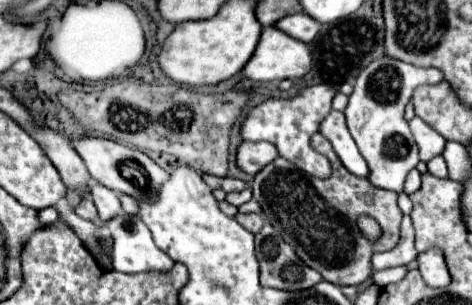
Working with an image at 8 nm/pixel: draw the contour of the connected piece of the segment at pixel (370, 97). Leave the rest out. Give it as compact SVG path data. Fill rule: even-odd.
M390 56L378 58L360 72L360 78L356 78L344 116L360 154L368 162L368 180L372 186L398 194L402 192L406 174L418 164L418 146L410 134L408 122L404 120L404 106L408 104L416 86L436 84L440 80L444 80L440 70L416 68Z

